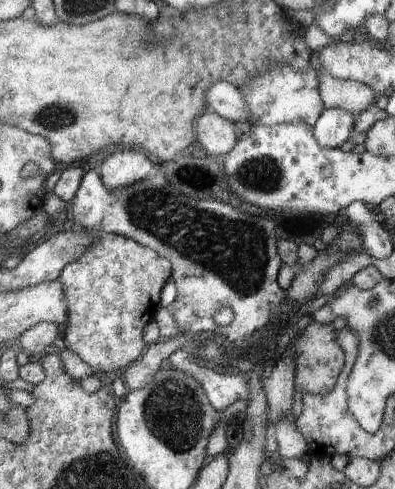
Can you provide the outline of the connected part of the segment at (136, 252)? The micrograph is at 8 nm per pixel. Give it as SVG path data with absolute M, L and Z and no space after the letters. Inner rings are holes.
M87 230L97 242L83 257L68 263L60 273L66 297L67 321L64 325L64 343L68 351L75 353L94 373L105 371L112 378L123 366L133 364L143 351L143 327L153 321L159 311L163 286L172 277L172 263L148 247L129 238L103 230Z

